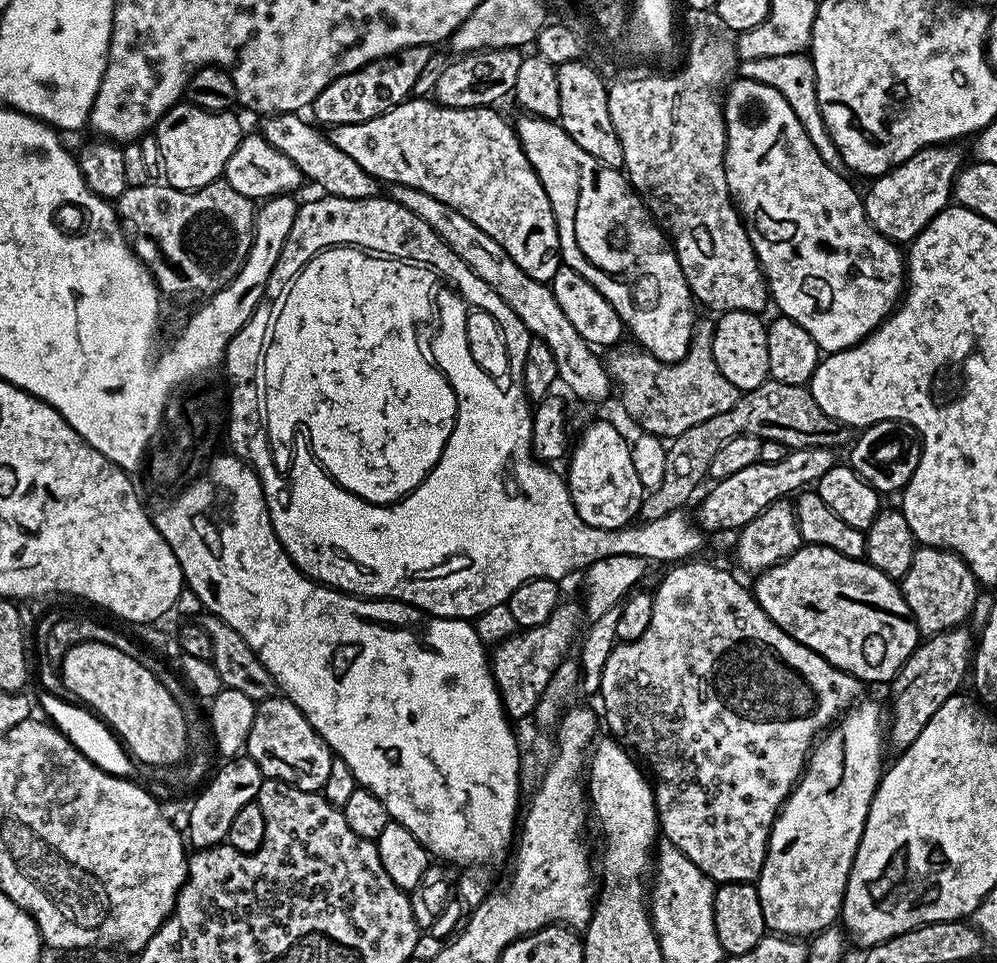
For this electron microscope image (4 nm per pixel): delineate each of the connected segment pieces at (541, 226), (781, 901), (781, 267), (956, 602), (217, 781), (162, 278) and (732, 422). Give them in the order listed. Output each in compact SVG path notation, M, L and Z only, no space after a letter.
M409 98L386 114L370 118L370 122L332 128L327 138L338 146L338 150L342 150L342 154L350 154L350 158L354 158L354 162L358 162L358 166L362 166L362 170L366 170L366 174L373 176L377 182L384 183L385 180L388 186L401 184L422 190L438 198L438 202L454 206L454 210L470 218L478 230L486 230L486 234L490 234L490 238L494 238L494 242L498 242L498 246L502 246L506 254L518 262L521 270L530 274L530 278L551 282L562 267L554 210L538 174L522 150L515 127L507 124L496 111L492 106L442 108L428 98Z
M861 699L859 702L853 704L852 707L849 708L848 711L845 712L844 715L836 721L835 724L831 725L831 727L827 729L826 734L821 735L819 739L817 739L804 765L804 771L796 787L792 789L792 792L791 794L789 794L788 799L785 800L784 805L782 805L782 807L780 808L780 815L776 817L774 826L772 827L772 833L770 834L770 838L768 839L768 853L766 854L766 858L764 859L764 865L762 866L762 870L760 871L760 878L759 880L755 881L755 886L758 890L758 898L762 902L762 918L764 919L764 926L769 933L779 934L781 936L791 936L793 938L811 938L824 928L833 927L833 925L837 923L838 917L841 915L842 909L844 907L844 891L846 890L846 882L848 881L848 875L850 874L850 870L852 869L852 863L854 862L854 854L858 850L858 842L862 838L862 830L866 826L866 818L868 817L868 811L870 810L870 802L873 798L875 798L876 788L878 785L880 785L880 777L882 775L882 767L880 768L880 763L882 763L884 760L884 748L886 749L886 728L885 725L882 723L882 716L880 720L880 708L872 700L863 700L864 699Z
M736 78L729 83L726 95L722 101L724 106L724 121L728 131L728 145L724 155L724 169L726 170L726 182L728 190L732 194L733 201L738 202L738 211L748 229L748 237L752 243L752 249L756 252L756 259L760 261L760 268L764 271L764 279L768 282L768 291L773 305L777 304L779 315L789 316L802 330L814 338L821 353L831 354L840 352L844 348L853 348L861 340L865 340L872 332L876 331L894 311L894 306L899 305L906 291L906 256L901 245L895 240L887 240L866 218L864 213L864 202L861 193L855 192L847 184L845 177L830 170L826 162L819 157L818 150L806 134L802 122L795 117L794 110L790 108L789 102L774 86L766 86L762 82L754 82L743 78Z
M917 547L914 554L914 562L910 570L899 581L900 592L906 598L906 606L910 606L910 614L916 623L916 629L921 637L927 638L939 632L949 632L951 628L959 628L965 623L964 619L972 616L972 607L978 593L978 581L976 575L968 568L968 563L955 552L949 552L947 548Z
M247 754L233 756L225 759L223 763L224 765L220 769L218 769L219 767L215 769L216 777L214 777L214 772L211 779L199 789L200 797L193 802L192 809L188 812L186 840L196 850L215 848L216 845L227 841L230 826L234 823L234 817L237 816L238 810L242 810L242 806L253 803L259 797L260 788L266 779L258 762L254 762Z
M221 178L213 184L197 188L194 192L183 192L177 188L168 187L167 183L149 182L134 184L128 187L115 200L114 207L124 229L125 237L132 245L136 257L145 264L161 293L172 296L213 296L242 270L244 259L252 249L252 234L256 231L257 209L253 201L247 200L234 186Z
M769 378L764 381L762 386L743 393L740 400L734 402L734 406L730 406L730 410L725 410L723 414L718 414L715 418L706 418L706 422L698 422L698 426L690 426L690 430L686 430L686 434L678 434L674 437L671 443L667 445L666 475L662 478L662 486L651 489L645 495L644 501L640 503L639 519L647 522L654 518L666 518L666 514L671 512L681 511L685 507L683 504L695 494L696 487L703 480L706 480L708 467L714 458L714 454L718 454L718 450L722 450L722 446L726 446L726 442L730 442L734 438L756 436L761 441L782 442L790 450L794 448L835 449L836 444L846 443L845 445L847 445L849 443L848 435L850 435L850 432L845 425L840 424L834 418L830 418L830 414L824 414L822 406L818 406L818 402L814 402L811 387L802 384L787 384Z

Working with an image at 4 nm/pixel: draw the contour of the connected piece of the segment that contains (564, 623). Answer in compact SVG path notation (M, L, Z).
M561 602L554 610L554 614L550 614L550 618L546 618L546 622L542 622L542 626L537 628L525 628L517 631L515 634L503 639L499 644L495 645L490 652L490 667L492 669L492 677L496 679L496 688L500 691L500 700L504 704L504 711L509 717L529 716L535 713L536 706L540 699L544 697L544 693L548 690L548 684L552 680L552 674L565 663L568 647L572 644L572 639L576 636L576 631L580 628L580 612L582 616L582 608L579 603L568 604Z

